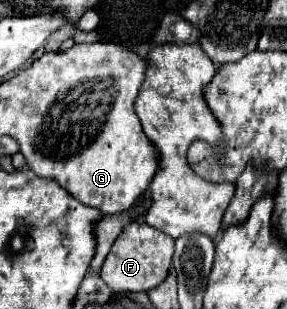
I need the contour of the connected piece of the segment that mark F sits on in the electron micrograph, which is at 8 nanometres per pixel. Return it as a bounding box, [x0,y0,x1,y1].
[101,221,173,291]

